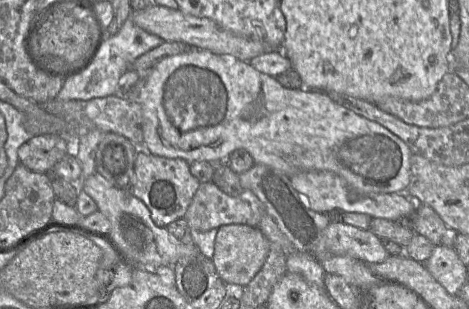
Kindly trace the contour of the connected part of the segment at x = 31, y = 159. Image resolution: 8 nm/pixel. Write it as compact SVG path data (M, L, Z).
M59 135L33 136L18 149L21 164L38 173L51 173L53 167L69 153L69 144Z

